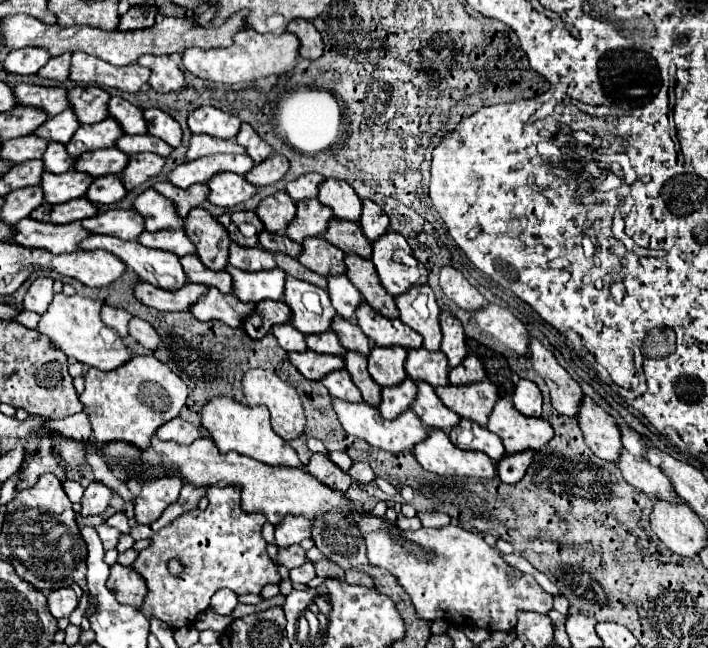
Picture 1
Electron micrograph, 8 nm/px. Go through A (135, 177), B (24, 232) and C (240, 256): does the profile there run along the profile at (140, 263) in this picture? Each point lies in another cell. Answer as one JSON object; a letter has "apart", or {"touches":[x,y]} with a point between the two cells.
{"A":"apart","B":{"touches":[83,239]},"C":"apart"}

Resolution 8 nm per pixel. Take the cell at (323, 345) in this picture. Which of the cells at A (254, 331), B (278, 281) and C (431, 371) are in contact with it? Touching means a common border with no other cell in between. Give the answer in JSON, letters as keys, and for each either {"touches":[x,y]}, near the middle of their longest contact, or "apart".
{"A":"apart","B":"apart","C":"apart"}

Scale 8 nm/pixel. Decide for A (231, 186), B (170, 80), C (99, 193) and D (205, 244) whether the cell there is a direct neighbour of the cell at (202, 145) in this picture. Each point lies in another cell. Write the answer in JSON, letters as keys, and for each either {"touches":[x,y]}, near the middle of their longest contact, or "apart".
{"A":"apart","B":"apart","C":"apart","D":"apart"}

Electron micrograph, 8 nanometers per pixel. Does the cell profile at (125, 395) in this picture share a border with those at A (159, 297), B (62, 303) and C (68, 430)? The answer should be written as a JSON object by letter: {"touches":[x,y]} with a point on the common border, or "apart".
{"A":"apart","B":{"touches":[110,369]},"C":{"touches":[89,423]}}

